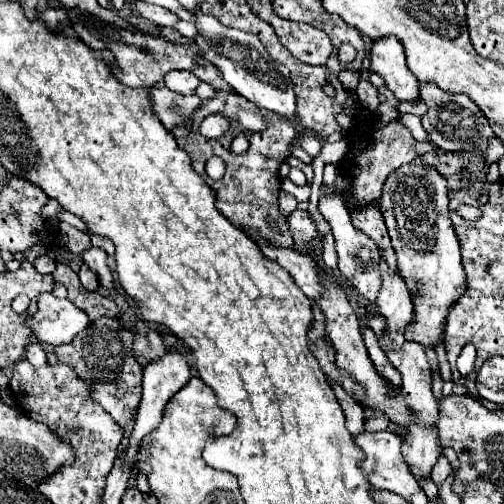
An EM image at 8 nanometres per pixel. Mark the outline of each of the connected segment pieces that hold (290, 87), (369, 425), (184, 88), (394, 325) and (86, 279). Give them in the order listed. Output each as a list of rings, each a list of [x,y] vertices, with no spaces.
[[[198,13],[196,19],[198,19],[198,25],[196,25],[198,37],[194,39],[196,45],[200,47],[202,55],[222,71],[224,79],[236,89],[236,93],[250,99],[256,107],[268,109],[288,119],[288,123],[296,129],[296,123],[298,123],[296,97],[294,97],[294,83],[290,79],[290,71],[282,63],[270,59],[260,39],[256,39],[254,35],[238,31],[238,29],[228,29],[210,15]]]
[[[386,417],[365,418],[365,427],[368,432],[387,430],[389,420]]]
[[[170,71],[164,77],[164,83],[170,91],[176,91],[180,95],[194,95],[196,87],[200,85],[200,79],[190,71]]]
[[[386,259],[380,261],[380,273],[382,273],[382,287],[380,287],[380,293],[378,293],[378,299],[376,299],[376,309],[378,309],[380,315],[384,315],[388,319],[390,335],[386,337],[384,345],[394,349],[394,347],[400,347],[404,343],[404,329],[414,319],[414,301],[412,301],[412,291],[406,287],[404,277],[400,273],[396,273],[396,271],[390,273]]]
[[[86,263],[80,267],[80,273],[78,273],[78,275],[80,275],[80,281],[82,281],[84,289],[88,289],[88,291],[96,291],[96,289],[100,287],[96,275],[90,271],[90,267],[88,267]]]

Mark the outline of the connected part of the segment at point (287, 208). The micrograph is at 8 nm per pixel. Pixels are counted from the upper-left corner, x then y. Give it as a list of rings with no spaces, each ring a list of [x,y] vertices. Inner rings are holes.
[[[280,191],[280,199],[278,199],[278,205],[280,205],[280,211],[282,215],[288,215],[290,211],[296,209],[296,197],[292,193],[286,193],[286,191]]]

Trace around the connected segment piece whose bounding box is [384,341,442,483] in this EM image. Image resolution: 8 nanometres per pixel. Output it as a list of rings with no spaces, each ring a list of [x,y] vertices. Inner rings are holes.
[[[406,341],[400,349],[396,351],[390,351],[390,349],[384,349],[386,357],[392,361],[392,365],[400,371],[402,375],[402,395],[408,399],[408,405],[412,407],[412,413],[414,413],[414,421],[408,425],[408,437],[404,437],[404,445],[402,445],[402,455],[404,455],[404,461],[408,465],[408,469],[412,471],[414,479],[420,483],[422,479],[424,481],[430,481],[430,469],[432,465],[436,463],[436,459],[440,457],[440,443],[436,443],[436,429],[434,429],[434,423],[436,423],[436,411],[438,411],[438,403],[432,395],[432,373],[430,373],[430,365],[428,365],[428,359],[424,355],[424,349],[420,343],[414,343],[414,341]]]

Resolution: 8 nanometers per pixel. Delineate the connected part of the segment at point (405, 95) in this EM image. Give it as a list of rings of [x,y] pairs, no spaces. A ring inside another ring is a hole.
[[[384,37],[380,43],[372,45],[370,71],[378,73],[384,79],[386,87],[398,101],[420,101],[420,83],[412,71],[408,71],[404,47],[400,47],[396,37]]]

